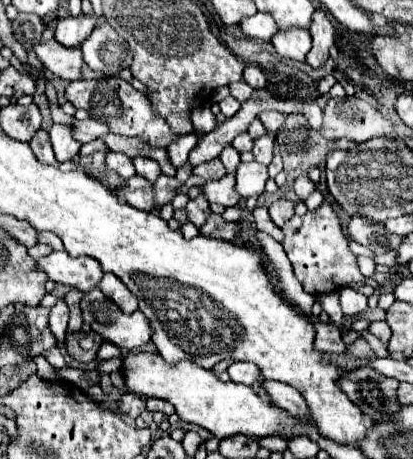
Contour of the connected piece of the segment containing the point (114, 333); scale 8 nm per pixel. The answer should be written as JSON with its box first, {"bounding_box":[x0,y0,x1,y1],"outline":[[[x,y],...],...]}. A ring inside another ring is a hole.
{"bounding_box":[81,288,151,352],"outline":[[[99,288],[87,292],[81,300],[83,320],[91,324],[103,340],[113,342],[123,352],[141,348],[151,340],[151,324],[143,312],[135,310],[133,314],[123,314],[115,302],[111,302]]]}

